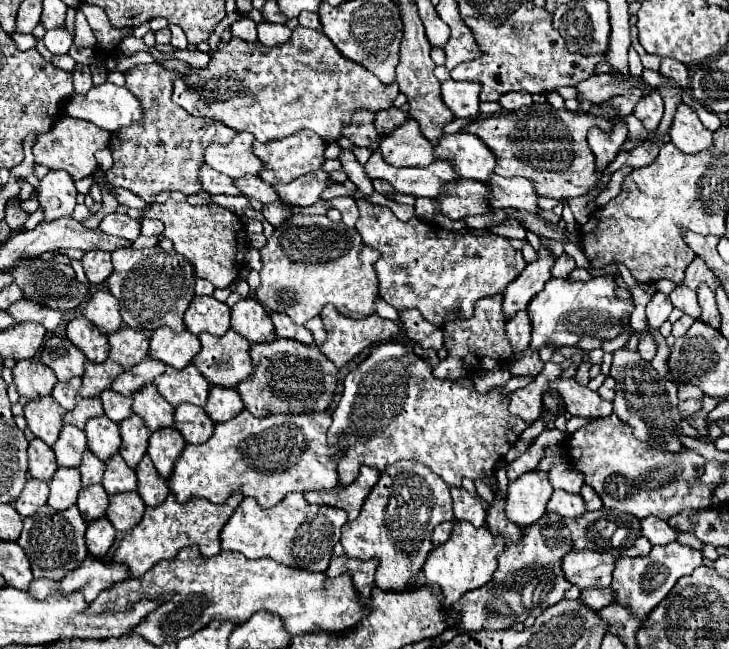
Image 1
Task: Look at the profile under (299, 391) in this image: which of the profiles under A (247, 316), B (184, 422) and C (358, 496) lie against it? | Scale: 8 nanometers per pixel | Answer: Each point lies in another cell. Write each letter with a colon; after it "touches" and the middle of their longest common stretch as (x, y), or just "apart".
A: touches (264, 342)
B: apart
C: apart

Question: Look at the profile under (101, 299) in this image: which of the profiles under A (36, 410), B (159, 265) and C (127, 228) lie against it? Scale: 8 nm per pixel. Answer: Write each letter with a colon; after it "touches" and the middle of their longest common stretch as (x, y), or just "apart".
A: apart
B: touches (118, 304)
C: apart

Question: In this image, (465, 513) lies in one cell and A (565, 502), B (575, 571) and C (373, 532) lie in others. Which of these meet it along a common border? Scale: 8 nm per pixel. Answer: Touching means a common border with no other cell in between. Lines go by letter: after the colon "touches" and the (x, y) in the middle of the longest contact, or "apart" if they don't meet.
A: apart
B: apart
C: touches (452, 503)

